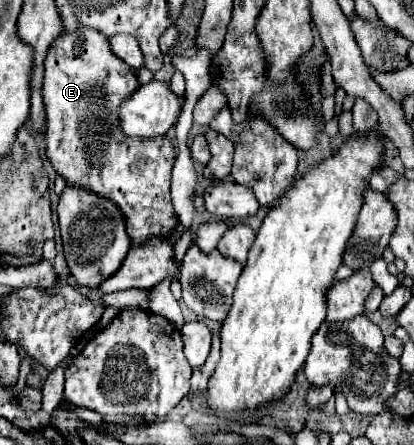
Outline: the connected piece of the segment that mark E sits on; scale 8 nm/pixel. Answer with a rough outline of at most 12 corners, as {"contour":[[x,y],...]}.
{"contour":[[94,29],[50,47],[46,153],[114,199],[132,243],[168,237],[174,145],[126,137],[134,71]]}

